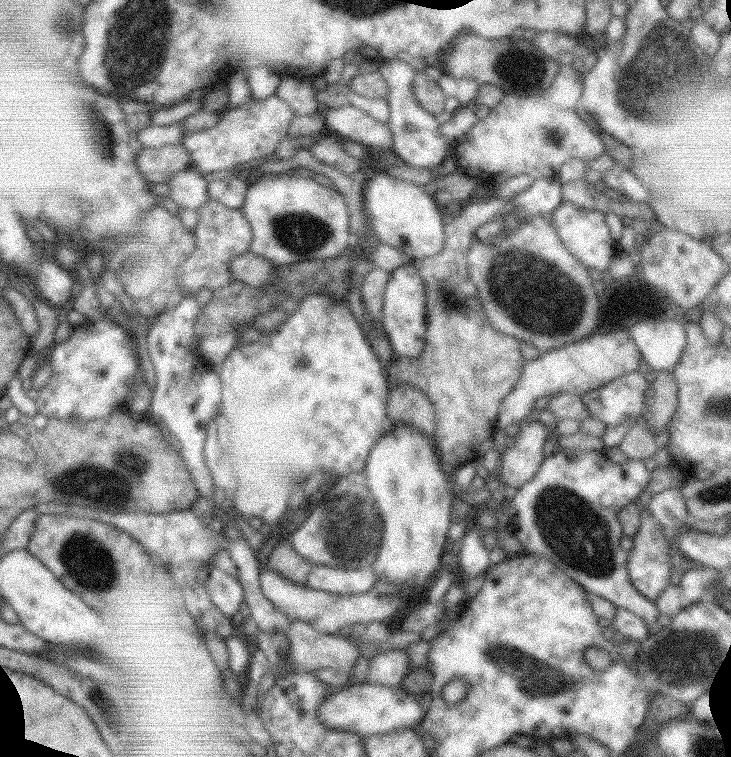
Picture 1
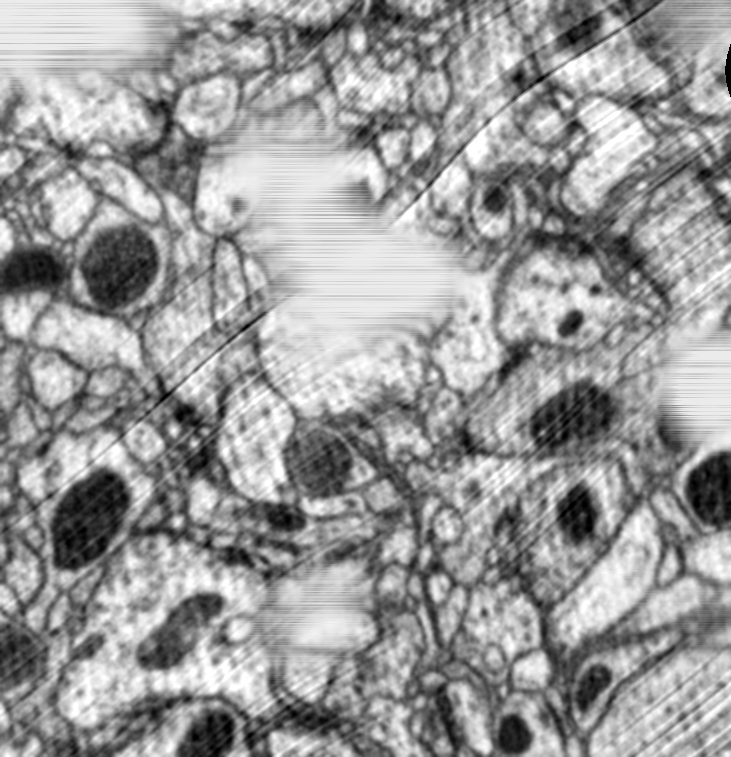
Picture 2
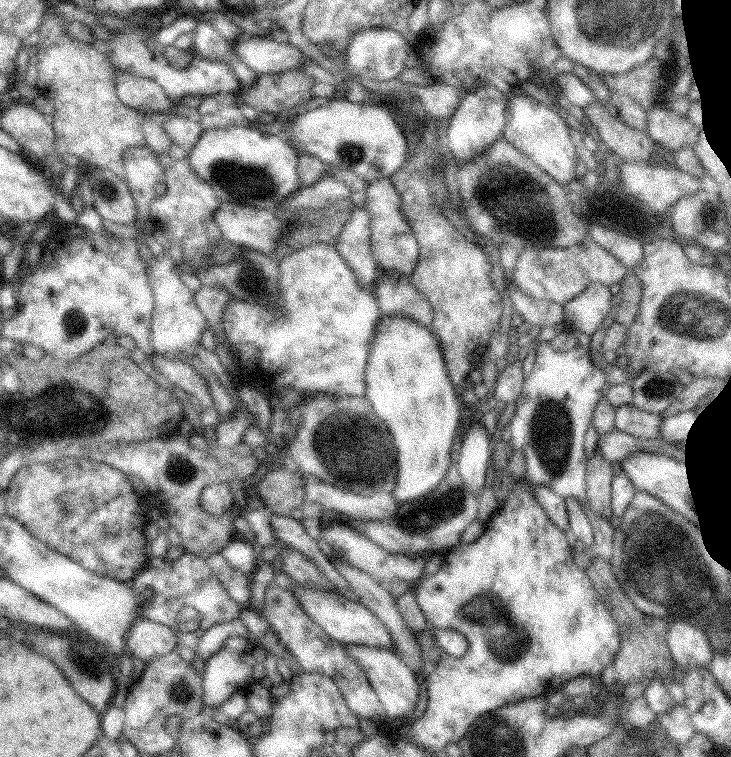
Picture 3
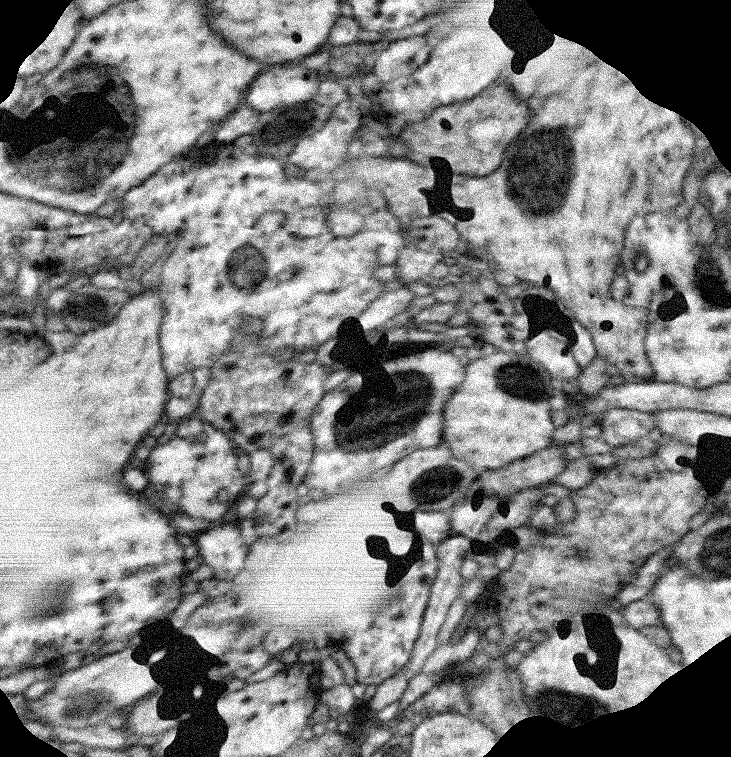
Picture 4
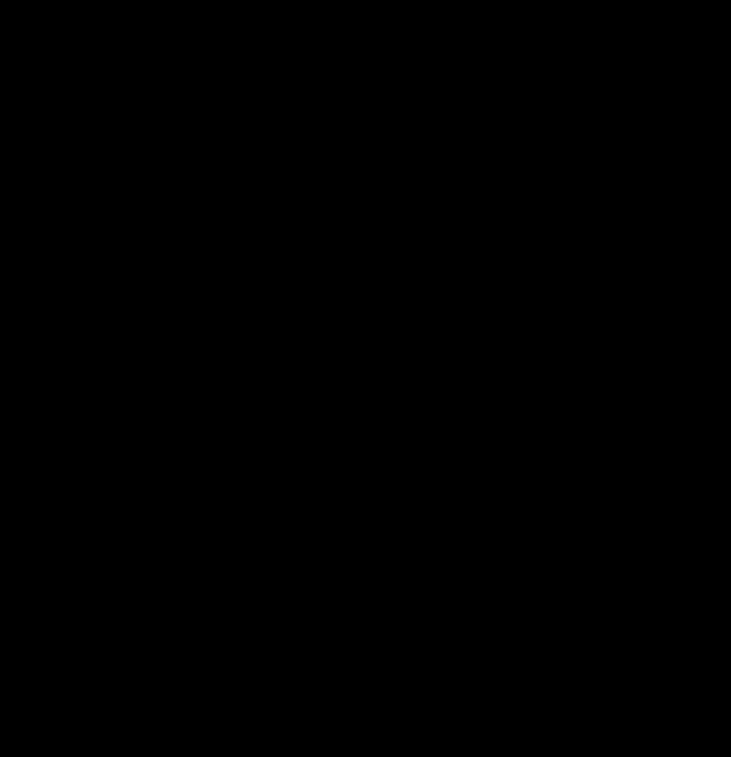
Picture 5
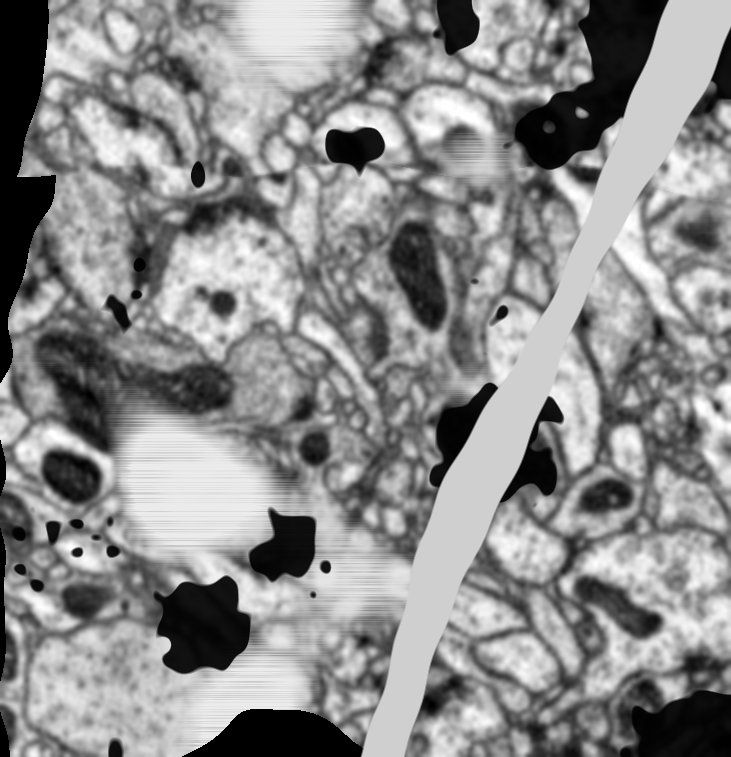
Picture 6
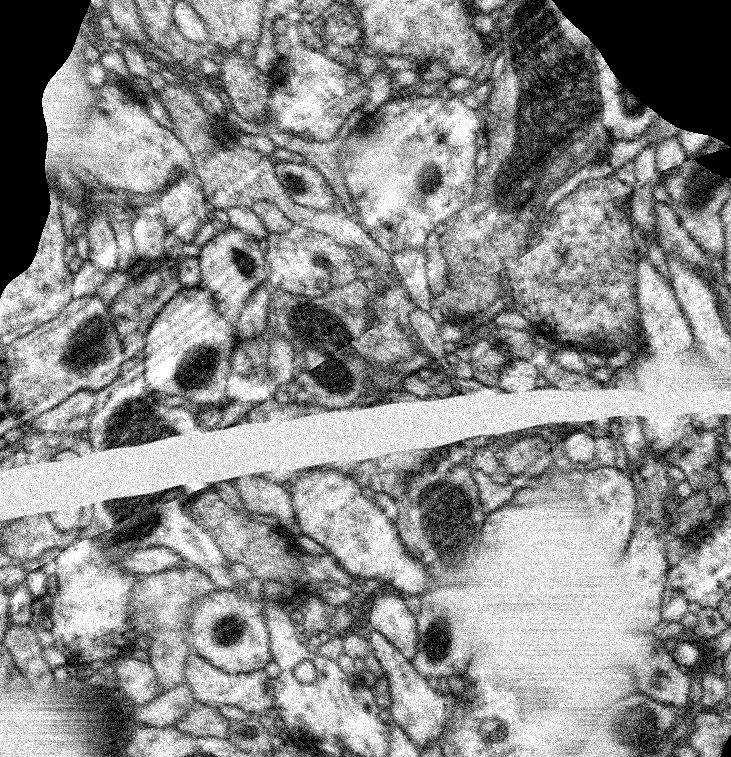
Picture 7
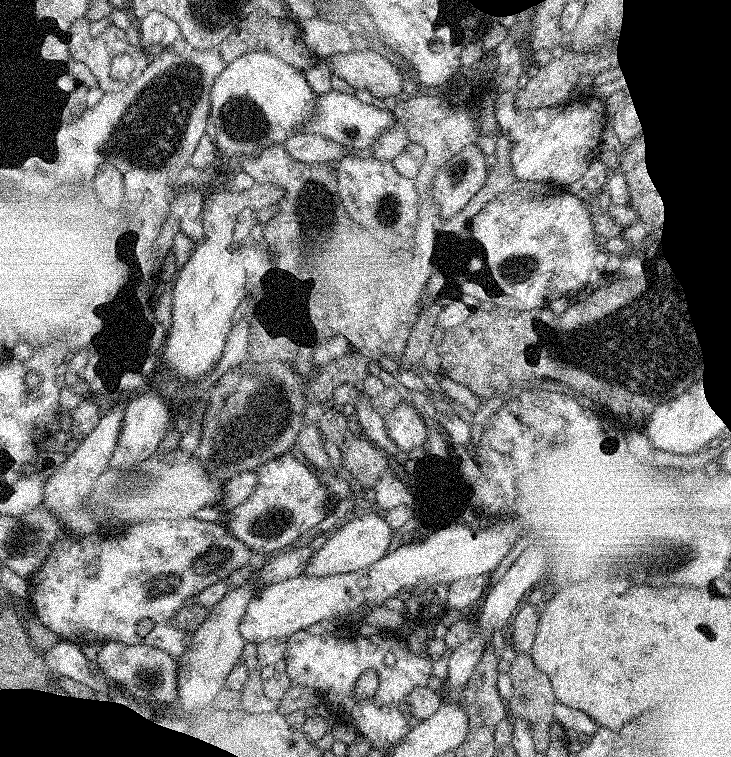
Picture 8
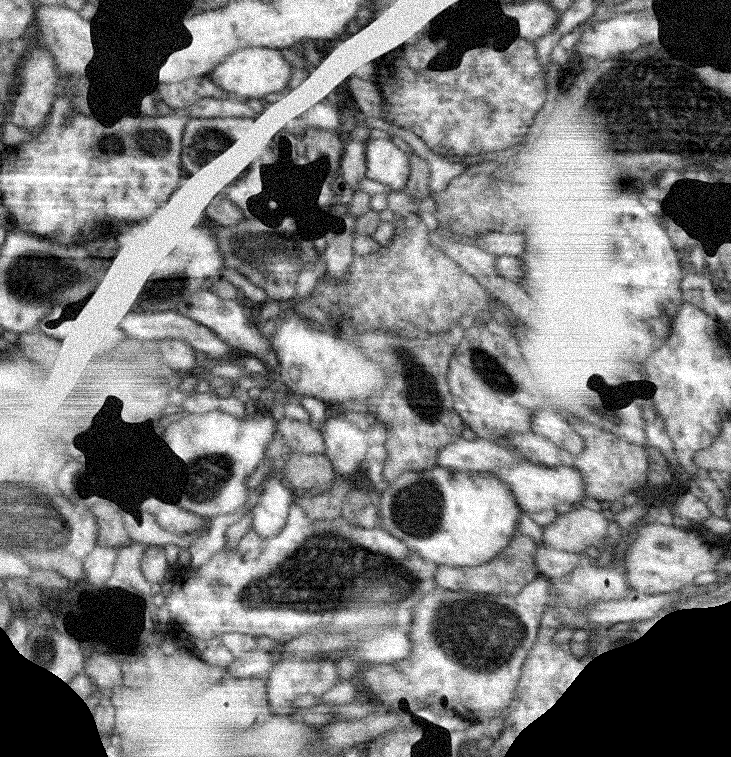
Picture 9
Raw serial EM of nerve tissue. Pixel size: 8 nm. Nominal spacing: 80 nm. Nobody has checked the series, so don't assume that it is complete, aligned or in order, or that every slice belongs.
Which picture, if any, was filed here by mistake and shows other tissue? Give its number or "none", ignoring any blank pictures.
4

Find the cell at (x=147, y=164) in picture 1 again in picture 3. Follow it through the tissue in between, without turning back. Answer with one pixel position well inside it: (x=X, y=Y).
(x=148, y=96)

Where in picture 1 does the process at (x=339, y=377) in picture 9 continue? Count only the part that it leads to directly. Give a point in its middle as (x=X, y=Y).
(x=416, y=498)

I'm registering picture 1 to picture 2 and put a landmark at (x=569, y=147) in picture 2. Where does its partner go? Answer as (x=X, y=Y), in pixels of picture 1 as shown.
(x=43, y=234)

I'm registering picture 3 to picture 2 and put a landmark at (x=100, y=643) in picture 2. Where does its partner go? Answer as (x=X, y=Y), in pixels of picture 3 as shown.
(x=565, y=589)

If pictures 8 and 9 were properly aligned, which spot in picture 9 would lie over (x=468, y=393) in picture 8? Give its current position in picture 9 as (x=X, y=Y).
(x=447, y=179)

